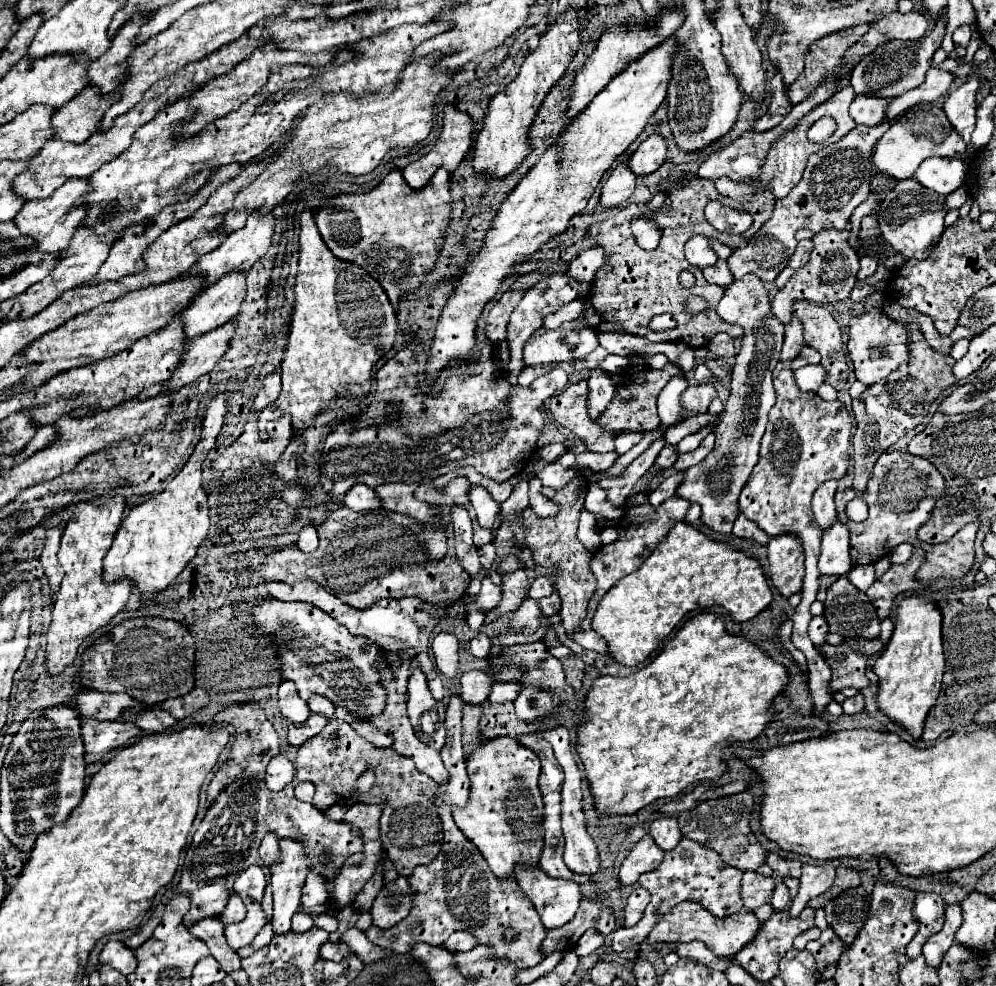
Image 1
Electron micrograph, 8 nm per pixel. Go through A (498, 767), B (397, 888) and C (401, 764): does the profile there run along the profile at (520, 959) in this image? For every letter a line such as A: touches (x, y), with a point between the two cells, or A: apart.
A: touches (481, 854)
B: touches (402, 918)
C: touches (442, 841)

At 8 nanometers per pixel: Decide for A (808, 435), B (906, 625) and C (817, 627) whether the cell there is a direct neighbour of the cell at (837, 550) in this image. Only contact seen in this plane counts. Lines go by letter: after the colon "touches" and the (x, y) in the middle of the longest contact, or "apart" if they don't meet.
A: touches (819, 554)
B: apart
C: apart

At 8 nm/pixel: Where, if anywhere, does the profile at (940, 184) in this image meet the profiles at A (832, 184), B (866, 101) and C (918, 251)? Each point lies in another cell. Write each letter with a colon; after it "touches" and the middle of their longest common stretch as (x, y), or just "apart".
A: apart
B: apart
C: touches (927, 187)

